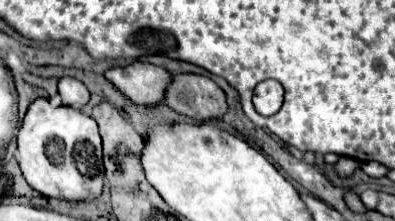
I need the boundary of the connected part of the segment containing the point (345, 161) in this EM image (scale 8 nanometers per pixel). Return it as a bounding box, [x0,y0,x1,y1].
[335,158,360,176]

